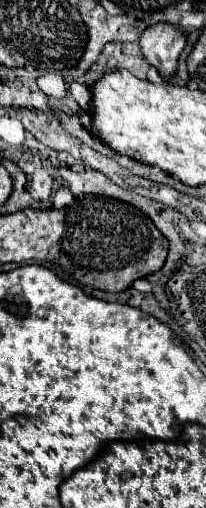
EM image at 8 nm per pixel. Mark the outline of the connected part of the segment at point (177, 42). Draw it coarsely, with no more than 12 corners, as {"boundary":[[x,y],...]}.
{"boundary":[[159,22],[141,34],[143,56],[171,76],[187,36]]}

